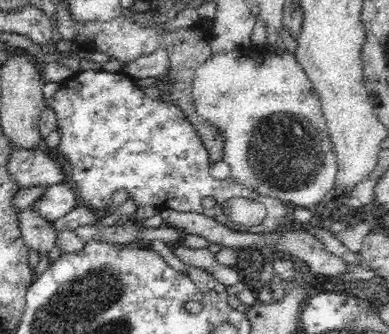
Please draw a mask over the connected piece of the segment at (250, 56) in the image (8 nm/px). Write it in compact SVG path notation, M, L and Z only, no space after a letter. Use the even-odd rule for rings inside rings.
M249 46L247 51L211 53L210 58L195 70L191 93L197 113L220 129L224 137L223 161L230 167L228 176L243 187L305 209L320 204L333 188L338 172L337 151L321 100L295 54L278 54L267 49L262 53Z

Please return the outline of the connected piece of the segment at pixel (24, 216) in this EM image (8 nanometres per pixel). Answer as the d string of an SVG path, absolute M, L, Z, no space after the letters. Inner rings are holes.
M30 206L19 212L22 239L31 253L42 260L57 244L59 232L52 221L43 218L34 207Z

